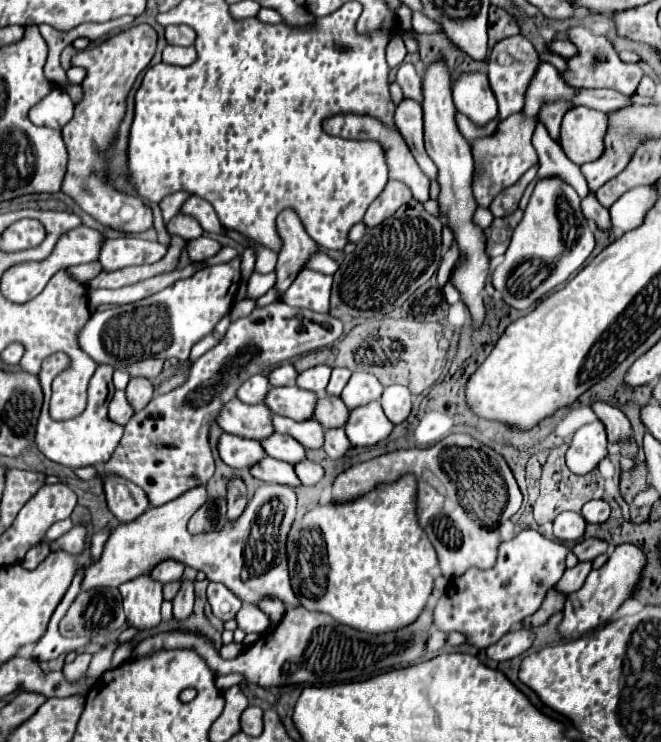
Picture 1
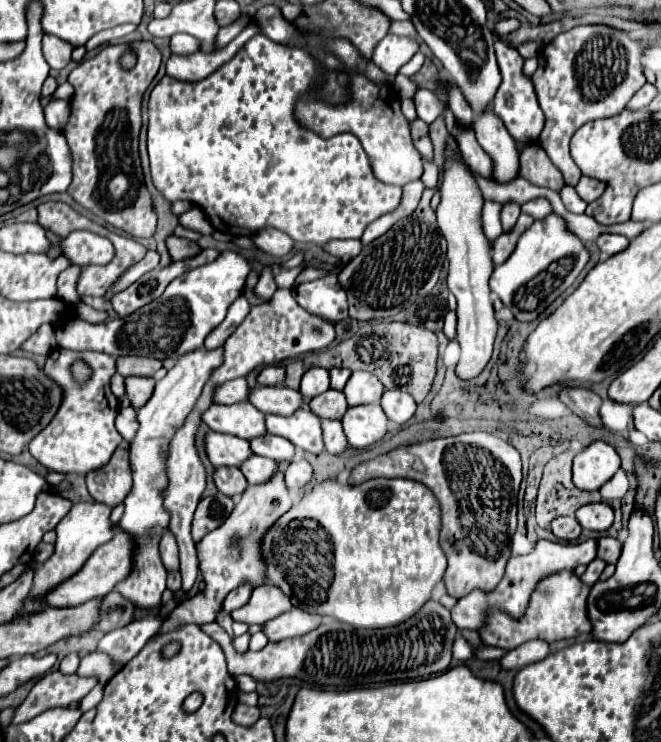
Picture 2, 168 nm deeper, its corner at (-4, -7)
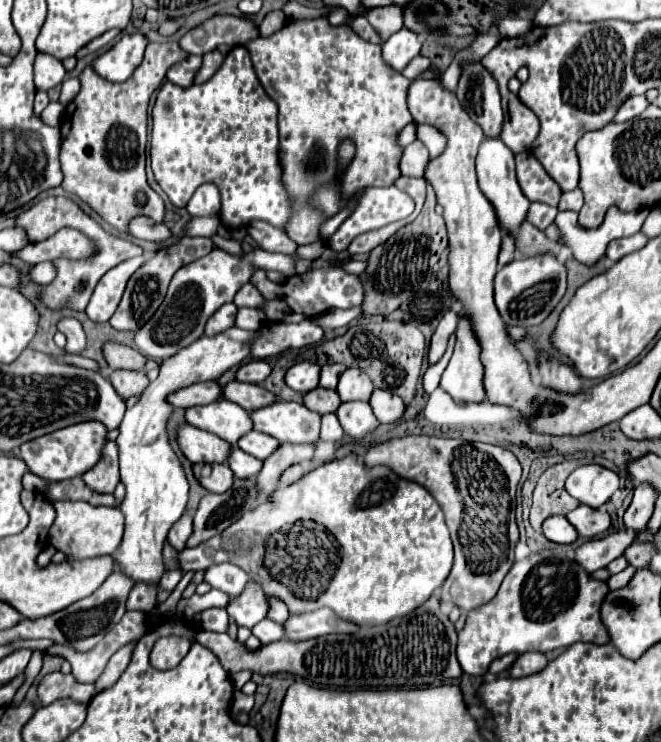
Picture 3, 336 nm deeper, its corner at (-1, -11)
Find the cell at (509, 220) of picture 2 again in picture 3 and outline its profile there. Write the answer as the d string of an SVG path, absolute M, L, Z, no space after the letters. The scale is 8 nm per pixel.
M508 233L502 237L500 252L498 255L498 268L504 267L506 263L510 263L514 259L514 237L510 237Z

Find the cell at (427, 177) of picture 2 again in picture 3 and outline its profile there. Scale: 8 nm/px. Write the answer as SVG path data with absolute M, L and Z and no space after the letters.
M414 141L404 149L404 159L400 161L402 175L410 177L424 177L426 163L428 163L428 149L424 147L422 141Z

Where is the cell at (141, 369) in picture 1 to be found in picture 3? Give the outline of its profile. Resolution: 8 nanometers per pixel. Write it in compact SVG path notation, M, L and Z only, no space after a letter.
M106 343L104 345L104 357L106 357L106 361L108 361L112 371L116 371L116 369L144 371L146 369L146 361L148 361L136 349L128 347L128 345L116 345L116 343Z

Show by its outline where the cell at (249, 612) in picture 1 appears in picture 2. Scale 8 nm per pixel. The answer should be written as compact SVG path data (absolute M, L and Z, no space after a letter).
M293 607L291 611L265 623L263 633L269 637L269 641L301 637L307 635L307 631L315 631L315 627L319 627L321 621L323 621L321 615L311 615L299 607Z

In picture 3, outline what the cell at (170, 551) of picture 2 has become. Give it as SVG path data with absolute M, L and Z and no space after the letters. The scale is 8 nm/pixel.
M182 515L182 517L174 523L172 531L168 533L168 541L170 541L170 545L180 553L180 551L186 547L186 539L190 537L190 533L192 533L192 515Z

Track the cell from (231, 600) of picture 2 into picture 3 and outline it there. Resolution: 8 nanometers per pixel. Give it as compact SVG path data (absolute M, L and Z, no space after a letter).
M220 563L220 565L206 569L204 581L210 583L214 589L224 591L230 599L236 599L246 589L250 577L240 567L236 567L232 563Z

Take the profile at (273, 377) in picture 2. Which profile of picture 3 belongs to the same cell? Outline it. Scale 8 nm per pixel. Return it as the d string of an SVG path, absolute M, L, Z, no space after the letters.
M248 361L246 365L242 365L242 367L238 369L236 379L242 381L242 383L262 385L270 373L272 373L270 363L266 363L266 361Z

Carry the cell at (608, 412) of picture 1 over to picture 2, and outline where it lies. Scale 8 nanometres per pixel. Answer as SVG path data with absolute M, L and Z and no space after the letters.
M565 387L557 395L575 415L579 415L583 421L587 421L593 427L601 427L599 419L599 407L601 407L601 397L595 395L589 389L583 387Z

